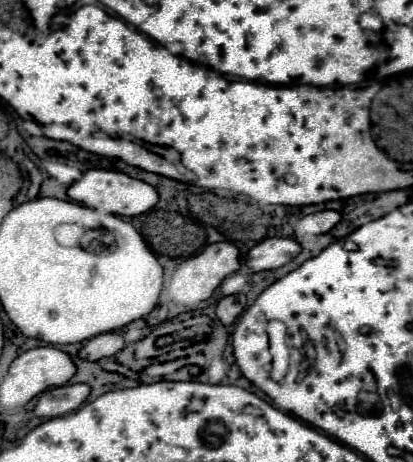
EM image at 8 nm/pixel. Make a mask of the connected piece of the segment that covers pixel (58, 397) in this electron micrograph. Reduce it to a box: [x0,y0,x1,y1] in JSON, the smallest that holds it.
[35,383,89,419]

